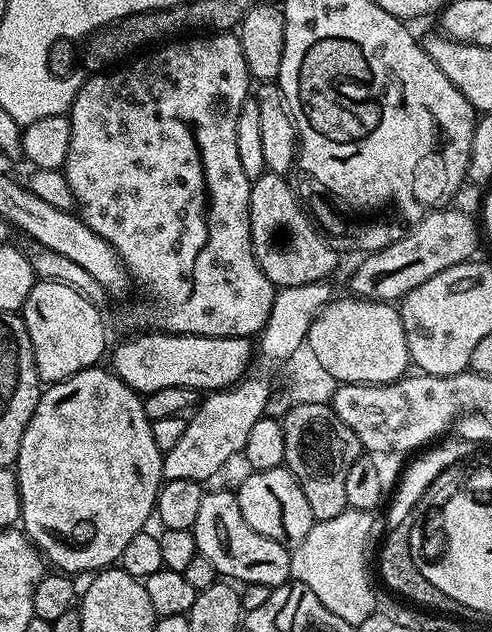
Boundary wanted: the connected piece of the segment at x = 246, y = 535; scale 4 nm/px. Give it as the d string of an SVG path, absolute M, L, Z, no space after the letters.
M205 492L202 499L198 519L191 528L196 537L196 552L214 563L221 578L244 585L269 585L272 590L288 584L292 575L289 546L274 539L266 539L266 535L258 535L258 531L254 531L254 527L242 519L242 507L238 507L235 492L220 492L224 493Z

